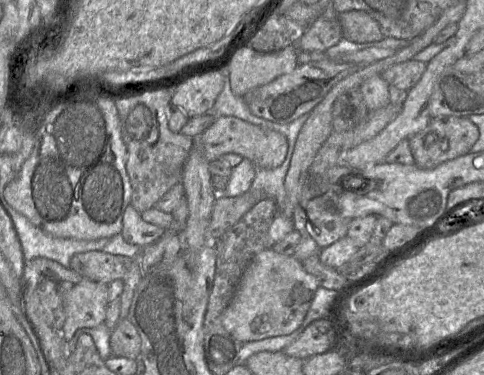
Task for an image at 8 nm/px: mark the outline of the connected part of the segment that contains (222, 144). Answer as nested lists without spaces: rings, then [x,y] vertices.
[[[220,116],[199,137],[198,143],[205,158],[212,162],[227,153],[239,154],[249,159],[255,167],[272,169],[280,166],[286,157],[286,137],[276,131],[264,129],[233,116]]]

